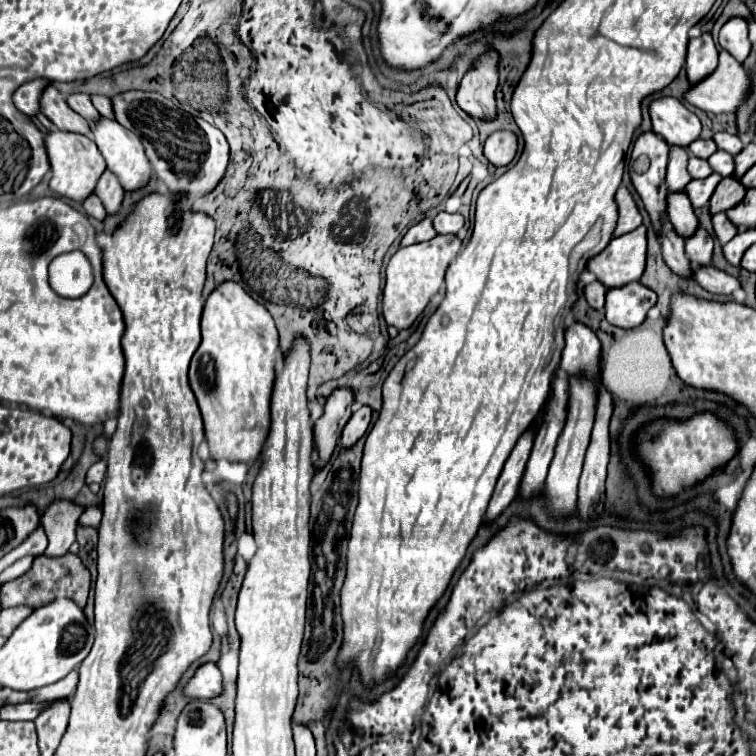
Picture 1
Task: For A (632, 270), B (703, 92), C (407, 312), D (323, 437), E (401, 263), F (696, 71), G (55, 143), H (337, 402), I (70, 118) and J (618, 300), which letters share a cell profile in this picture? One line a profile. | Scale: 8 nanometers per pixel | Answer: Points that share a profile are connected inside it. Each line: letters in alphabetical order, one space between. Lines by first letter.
A
B
C E
D H
F
G
I
J

